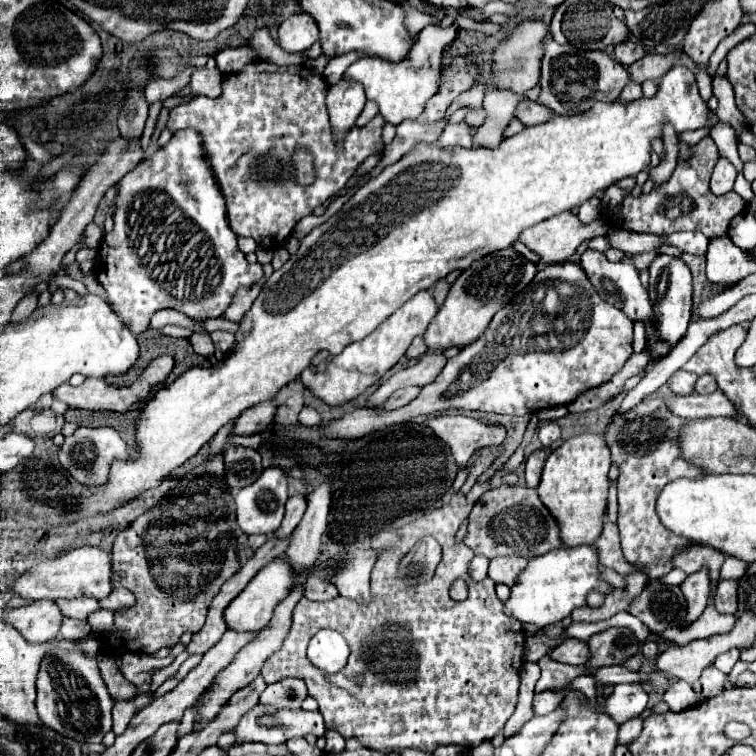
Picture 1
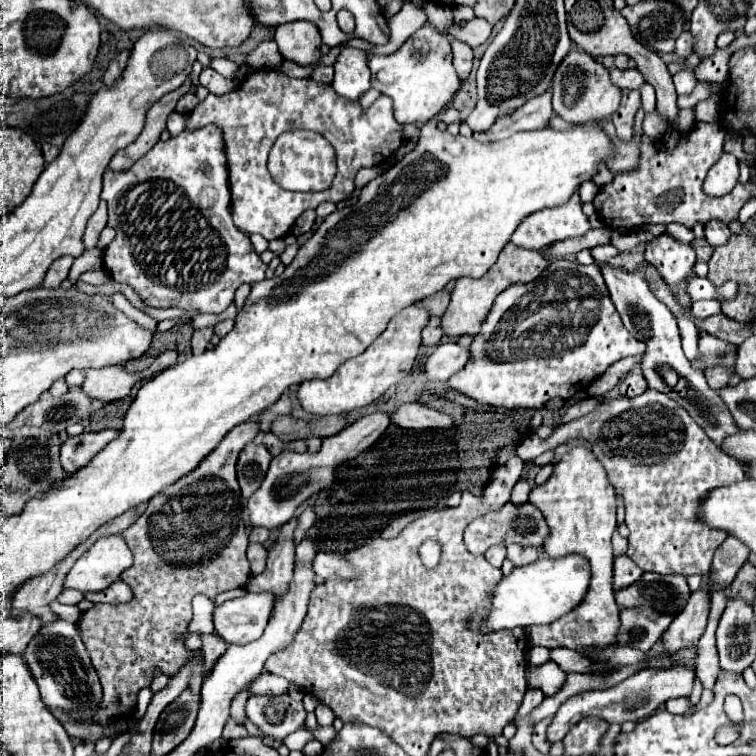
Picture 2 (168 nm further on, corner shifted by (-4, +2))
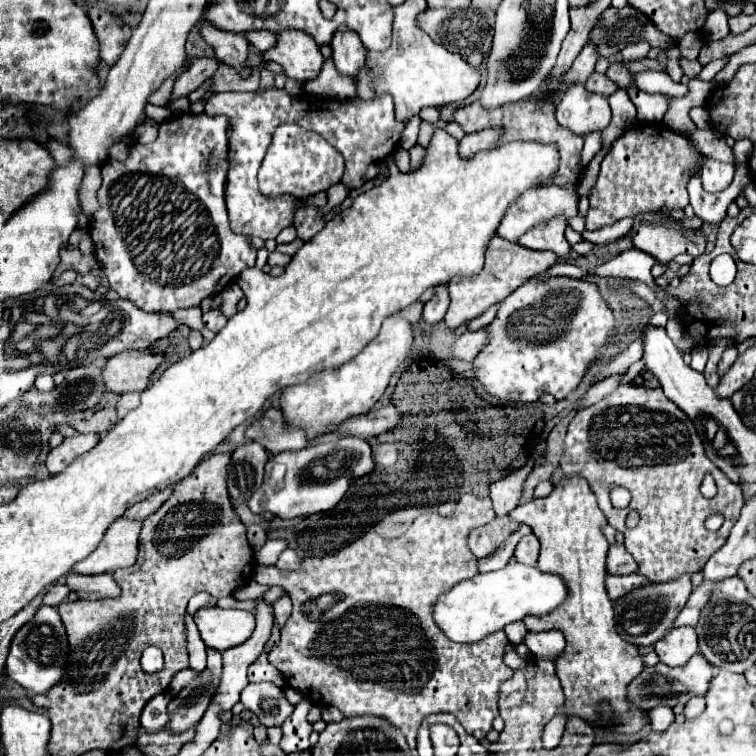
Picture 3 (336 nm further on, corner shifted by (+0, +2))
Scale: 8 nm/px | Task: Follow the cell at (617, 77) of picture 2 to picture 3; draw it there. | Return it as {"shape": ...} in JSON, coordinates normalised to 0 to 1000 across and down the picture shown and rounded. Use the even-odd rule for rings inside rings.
{"shape":[[[783,98],[772,111],[775,111],[775,119],[788,122],[788,124],[796,124],[796,127],[807,127],[817,116],[812,108],[804,106],[802,98]]]}

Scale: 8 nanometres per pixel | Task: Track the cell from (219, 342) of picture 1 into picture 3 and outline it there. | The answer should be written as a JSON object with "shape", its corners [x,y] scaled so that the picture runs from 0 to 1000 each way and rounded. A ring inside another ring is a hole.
{"shape":[[[275,410],[270,413],[270,431],[280,439],[291,439],[299,431],[302,421],[291,410]]]}

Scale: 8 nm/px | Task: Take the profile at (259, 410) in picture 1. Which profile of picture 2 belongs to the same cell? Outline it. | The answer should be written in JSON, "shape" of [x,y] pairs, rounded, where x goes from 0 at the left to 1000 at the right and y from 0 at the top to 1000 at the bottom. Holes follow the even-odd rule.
{"shape":[[[331,556],[320,563],[310,563],[299,579],[280,595],[251,627],[241,630],[235,638],[225,640],[217,651],[206,653],[193,675],[180,685],[180,690],[161,704],[172,730],[177,733],[177,746],[161,757],[161,765],[177,780],[177,791],[169,799],[135,804],[126,800],[122,807],[111,810],[103,828],[106,844],[111,847],[122,878],[130,886],[132,905],[138,913],[138,926],[132,931],[127,955],[135,960],[151,947],[172,947],[180,934],[180,915],[190,907],[198,907],[201,886],[212,884],[220,894],[233,892],[233,886],[251,870],[251,860],[243,857],[241,847],[230,847],[230,839],[246,839],[246,831],[254,820],[254,791],[270,786],[286,791],[288,786],[320,778],[331,762],[331,749],[325,741],[328,706],[320,688],[320,653],[312,635],[312,608],[317,595],[333,585],[344,571],[344,558]]]}

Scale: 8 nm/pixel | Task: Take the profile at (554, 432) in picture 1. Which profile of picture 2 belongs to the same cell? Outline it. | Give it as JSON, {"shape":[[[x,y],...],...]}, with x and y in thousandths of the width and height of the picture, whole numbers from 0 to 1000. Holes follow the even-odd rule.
{"shape":[[[854,516],[841,526],[815,526],[807,532],[796,532],[786,545],[738,561],[725,579],[714,579],[704,574],[685,590],[685,603],[690,608],[704,608],[722,595],[733,595],[738,587],[746,587],[754,579],[775,579],[786,587],[788,606],[804,622],[804,635],[815,648],[823,648],[825,669],[828,669],[828,696],[833,698],[831,709],[831,735],[852,754],[852,757],[870,757],[870,759],[926,759],[931,762],[939,754],[942,735],[947,725],[958,717],[958,701],[942,701],[923,690],[921,669],[937,653],[937,648],[960,643],[968,638],[979,638],[987,632],[984,616],[960,603],[937,577],[934,571],[913,553],[913,548],[897,537],[886,524],[870,516]]]}

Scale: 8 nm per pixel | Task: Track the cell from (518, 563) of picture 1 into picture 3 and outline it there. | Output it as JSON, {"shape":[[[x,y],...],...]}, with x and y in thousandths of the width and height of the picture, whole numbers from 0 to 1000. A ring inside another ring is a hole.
{"shape":[[[698,706],[693,709],[685,722],[683,722],[683,730],[680,735],[685,738],[685,743],[696,746],[696,749],[709,749],[709,738],[712,738],[712,730],[714,730],[714,717],[706,706]]]}

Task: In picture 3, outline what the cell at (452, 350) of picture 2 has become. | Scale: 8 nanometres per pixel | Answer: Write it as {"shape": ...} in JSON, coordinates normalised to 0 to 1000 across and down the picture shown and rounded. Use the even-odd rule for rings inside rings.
{"shape":[[[640,434],[632,439],[616,439],[601,455],[601,474],[611,479],[624,479],[643,455],[646,455],[646,442]]]}

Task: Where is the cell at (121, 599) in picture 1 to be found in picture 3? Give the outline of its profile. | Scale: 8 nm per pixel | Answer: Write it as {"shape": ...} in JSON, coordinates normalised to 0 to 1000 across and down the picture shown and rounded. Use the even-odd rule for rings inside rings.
{"shape":[[[93,757],[87,762],[87,772],[93,780],[103,786],[103,791],[130,794],[130,791],[151,791],[159,788],[159,778],[151,770],[148,759],[98,759]]]}

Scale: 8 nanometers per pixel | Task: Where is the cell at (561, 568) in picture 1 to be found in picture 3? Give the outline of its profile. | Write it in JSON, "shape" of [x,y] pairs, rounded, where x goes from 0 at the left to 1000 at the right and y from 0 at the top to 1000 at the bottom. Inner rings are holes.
{"shape":[[[669,746],[664,754],[630,759],[622,767],[606,770],[574,796],[574,823],[601,849],[632,849],[651,836],[664,833],[669,825],[693,820],[696,812],[725,812],[749,794],[749,775],[743,765],[720,759],[712,751],[693,746]]]}

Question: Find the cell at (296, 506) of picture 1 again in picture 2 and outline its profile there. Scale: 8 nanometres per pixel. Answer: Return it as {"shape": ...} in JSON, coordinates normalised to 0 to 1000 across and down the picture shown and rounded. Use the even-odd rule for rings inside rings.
{"shape":[[[386,685],[373,698],[368,698],[368,712],[354,725],[352,754],[333,765],[328,780],[357,780],[365,791],[378,780],[386,754],[389,754],[389,701],[394,688]]]}

